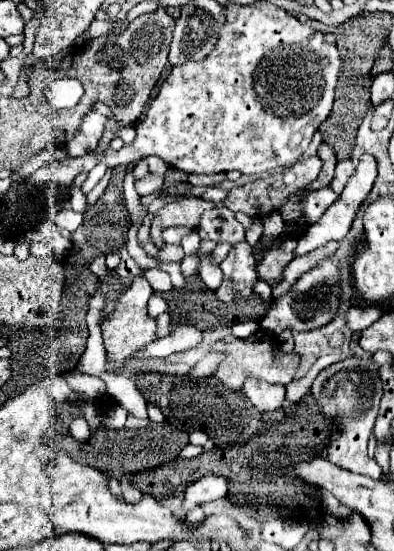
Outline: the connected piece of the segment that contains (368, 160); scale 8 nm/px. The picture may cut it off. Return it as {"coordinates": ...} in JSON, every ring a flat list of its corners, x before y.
{"coordinates":[[362,155,362,157,360,157,360,163,358,163,358,167,356,167,356,171,354,171,354,175,348,179,348,183,346,183,340,199,338,199,332,207,328,207,328,211,324,213,324,217,322,217,316,225,310,225,302,237,298,239,294,252,295,256,310,253,310,251,314,251,314,249,319,248,320,245,327,244,328,241,332,241,332,239,336,239,336,241,342,239,342,229,346,229,346,233,348,233,348,229,350,229,350,225,352,225,352,219,354,219,360,203,368,197,368,193,370,193,370,189,372,189,374,179,376,179,376,159,374,159,372,155]]}

